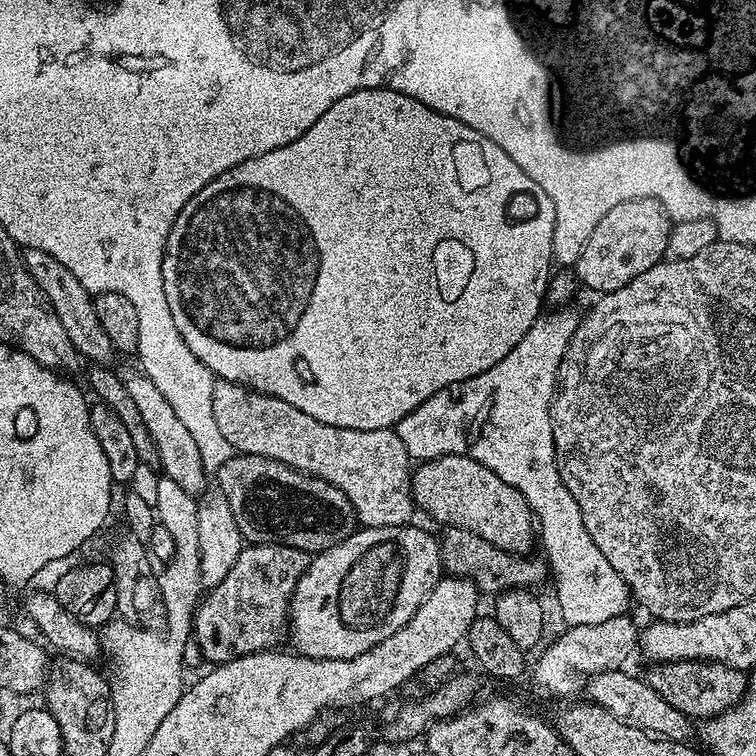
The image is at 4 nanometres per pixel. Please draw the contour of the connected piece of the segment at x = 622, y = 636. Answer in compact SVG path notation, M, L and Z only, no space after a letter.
M625 614L609 618L607 622L598 622L598 626L574 626L565 627L564 633L541 654L536 660L536 665L531 665L530 676L532 672L532 684L540 692L545 692L548 696L572 696L576 691L581 691L582 678L602 674L602 670L618 670L627 665L627 660L631 658L632 652L638 648L638 627L630 618L631 615Z

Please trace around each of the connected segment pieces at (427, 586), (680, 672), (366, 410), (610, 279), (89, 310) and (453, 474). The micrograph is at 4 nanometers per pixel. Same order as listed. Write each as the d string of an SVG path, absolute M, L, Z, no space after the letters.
M415 523L384 524L380 528L357 527L355 532L351 532L342 542L327 548L325 552L315 553L308 561L308 570L301 576L298 586L290 593L290 607L288 610L288 626L290 629L290 644L299 655L308 656L312 660L349 660L358 654L366 654L370 646L378 646L382 638L390 638L394 630L406 626L410 618L422 606L422 602L434 590L434 586L442 579L442 565L440 563L440 542L435 535L431 536L424 528L415 528Z
M679 660L665 664L653 663L646 673L648 685L656 691L665 702L670 702L674 710L693 721L708 720L711 716L722 714L734 707L746 694L748 689L748 672L742 668L731 668L709 660Z
M385 87L363 88L357 92L346 94L346 98L338 98L338 102L334 102L334 106L330 106L330 110L326 110L326 114L322 114L322 118L318 118L318 122L314 122L314 126L310 126L310 130L306 130L306 134L294 138L294 142L290 142L278 150L258 154L254 158L226 170L221 176L214 178L214 182L202 186L202 190L198 190L198 194L194 194L194 198L190 198L186 202L186 206L182 206L178 218L170 230L168 241L164 247L162 286L166 286L166 302L170 302L170 315L174 317L174 326L178 326L178 334L182 334L182 342L186 342L186 346L190 346L194 358L198 358L198 362L205 364L211 370L213 377L229 380L235 384L244 384L255 392L265 392L268 396L282 398L286 402L290 402L290 406L298 406L298 410L302 410L302 414L310 414L310 418L318 418L318 422L326 422L326 426L338 426L350 430L382 430L383 428L395 428L396 423L403 416L410 414L418 406L422 406L422 402L426 402L426 398L438 394L438 390L490 370L490 366L502 362L502 358L506 358L506 354L510 354L510 350L514 350L514 346L518 346L518 342L522 342L522 338L528 333L530 326L534 326L534 322L542 314L542 309L546 304L548 282L554 268L552 247L554 246L555 229L554 202L550 202L546 190L542 190L542 186L538 186L538 182L534 182L534 178L530 178L530 174L526 174L522 170L522 166L518 166L518 162L514 162L514 158L510 158L510 154L506 154L506 150L502 150L502 146L498 146L494 142L490 142L490 138L478 134L478 130L470 130L470 126L466 126L446 114L430 110L430 106L426 106L406 94Z
M654 198L618 202L614 210L606 210L590 238L586 238L586 246L582 246L574 265L575 279L579 283L581 280L593 294L613 292L626 286L638 278L638 274L646 274L646 270L665 259L672 225L663 206Z
M27 248L23 257L26 270L50 302L54 314L58 314L70 342L74 342L77 353L92 364L108 364L111 356L114 356L114 349L110 338L106 338L106 330L102 330L102 322L98 322L98 314L94 314L93 293L88 292L86 286L82 286L82 282L78 282L78 278L74 278L74 274L66 270L66 266L62 266L58 258L51 257L44 250Z
M443 456L417 463L412 473L410 487L413 505L419 511L421 508L430 519L437 520L440 526L470 530L474 534L486 538L486 542L507 552L528 554L533 551L534 520L528 511L526 498L522 498L522 494L518 494L518 490L514 490L514 486L502 482L502 478L498 478L498 474L494 474L494 470L486 470L486 466L482 466L482 462L474 462L474 458L465 456Z

